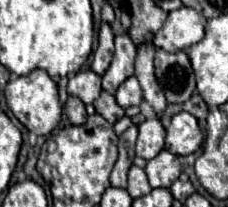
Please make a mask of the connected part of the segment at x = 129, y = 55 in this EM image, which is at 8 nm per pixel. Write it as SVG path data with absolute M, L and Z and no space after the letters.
M127 34L115 36L115 54L113 54L113 62L107 68L107 72L103 74L103 90L109 94L115 94L117 88L129 78L133 76L133 64L135 64L135 56L137 56L137 48L133 46L131 38Z

